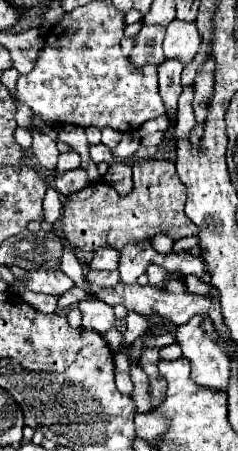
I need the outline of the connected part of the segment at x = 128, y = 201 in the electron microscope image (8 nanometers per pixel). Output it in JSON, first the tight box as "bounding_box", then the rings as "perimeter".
{"bounding_box":[62,161,196,251],"perimeter":[[[136,161],[134,163],[134,189],[128,195],[118,195],[104,181],[92,183],[90,191],[82,189],[66,197],[62,229],[66,241],[82,251],[96,251],[110,243],[118,251],[126,243],[152,239],[156,233],[166,233],[174,241],[196,235],[196,225],[184,213],[186,189],[178,181],[176,167],[168,161]]]}

